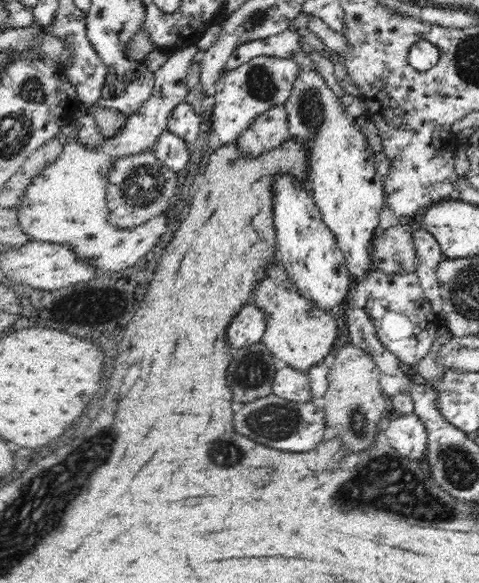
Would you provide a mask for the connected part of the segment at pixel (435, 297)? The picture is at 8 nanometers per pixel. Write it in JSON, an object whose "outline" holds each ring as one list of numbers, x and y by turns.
{"outline":[[418,229,413,231,413,243,416,247,415,273,419,276,425,300,428,300,437,310,442,304,440,285,437,277,437,266,444,259,438,241,432,234]]}

